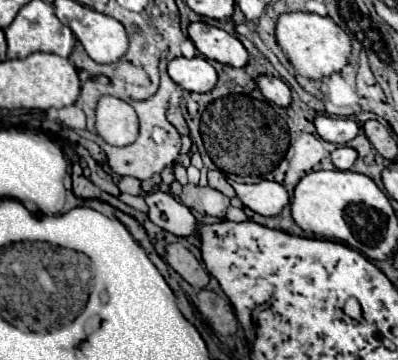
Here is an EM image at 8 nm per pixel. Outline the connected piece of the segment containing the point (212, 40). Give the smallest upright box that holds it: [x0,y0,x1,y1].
[189,22,247,68]

